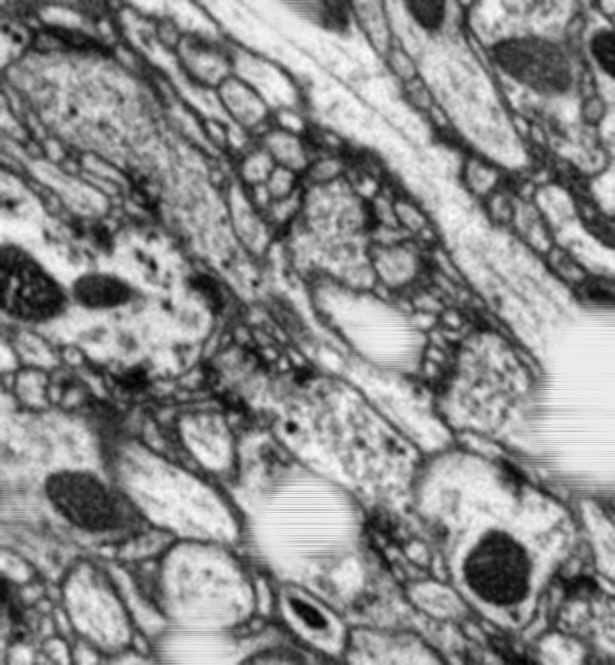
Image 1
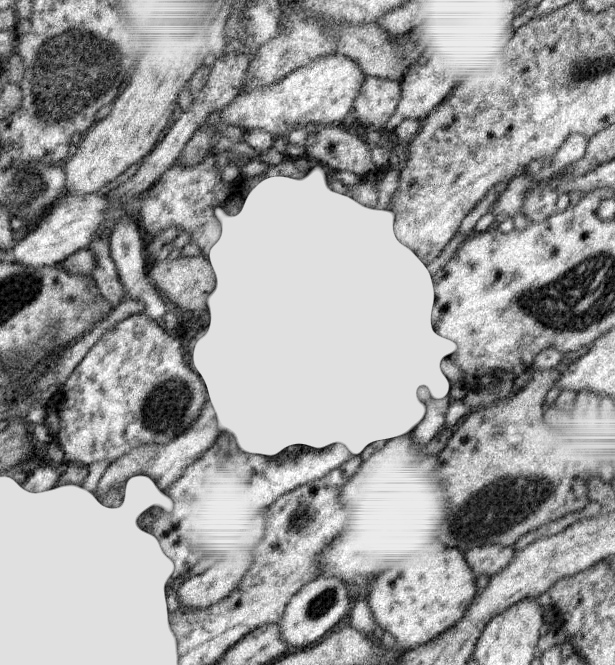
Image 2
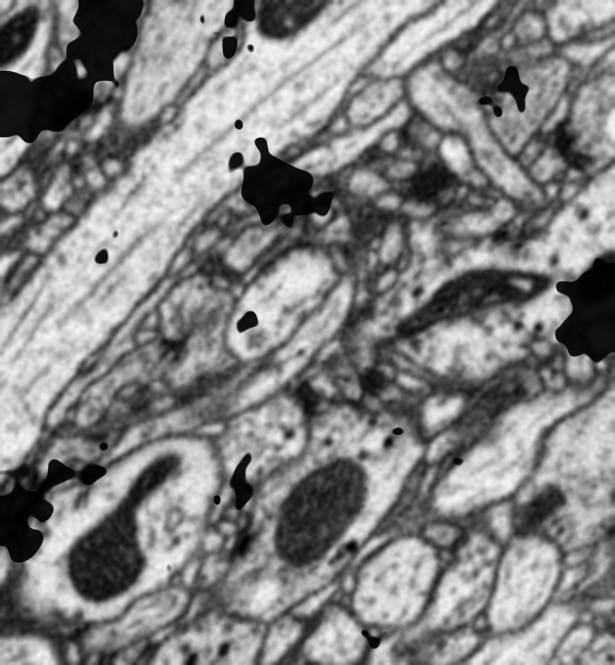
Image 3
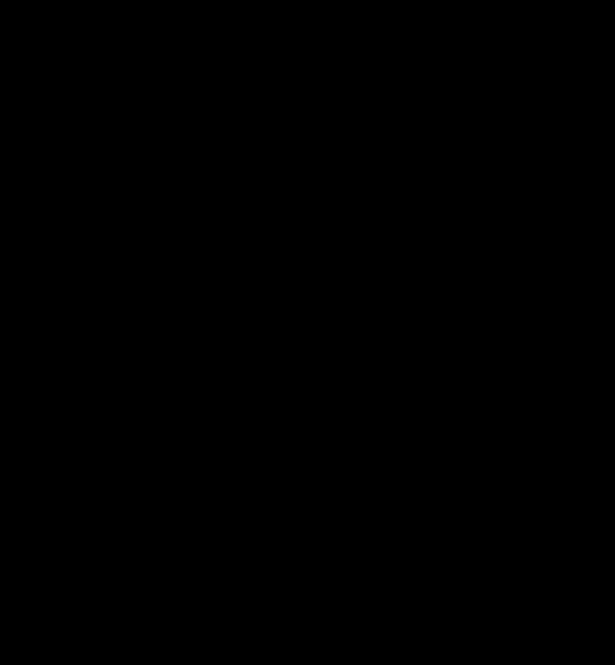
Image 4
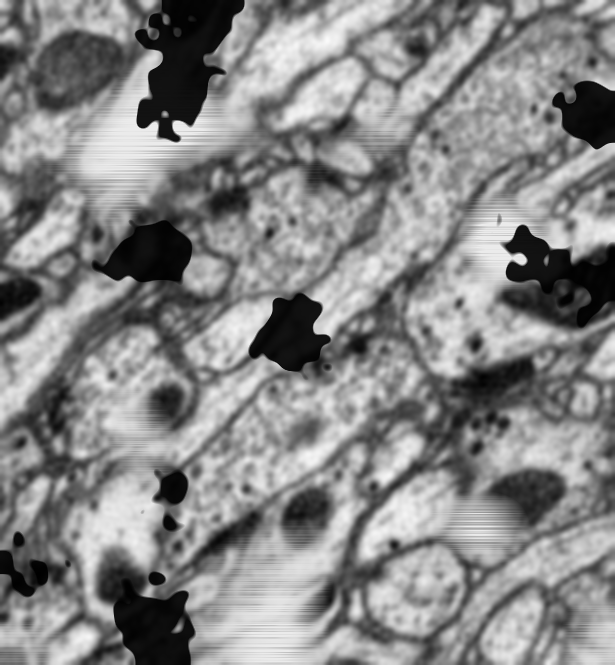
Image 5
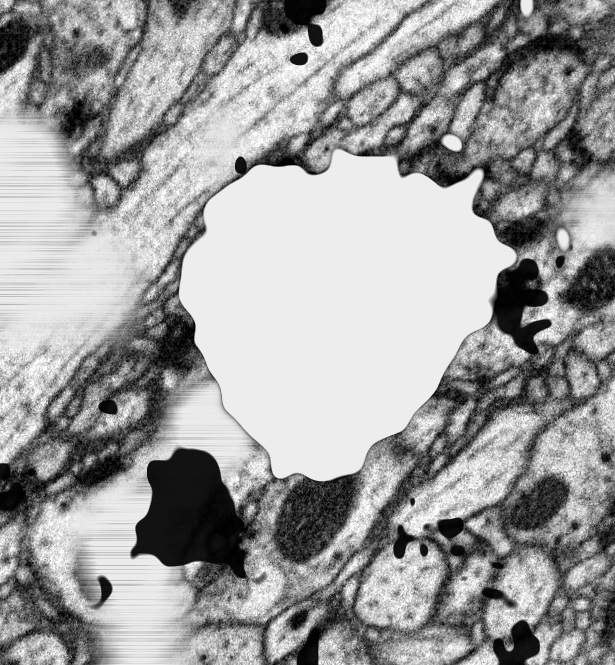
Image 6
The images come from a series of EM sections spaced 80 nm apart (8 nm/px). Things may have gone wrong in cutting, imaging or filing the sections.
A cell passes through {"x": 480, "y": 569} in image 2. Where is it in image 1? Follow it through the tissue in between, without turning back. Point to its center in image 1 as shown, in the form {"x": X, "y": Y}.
{"x": 153, "y": 543}

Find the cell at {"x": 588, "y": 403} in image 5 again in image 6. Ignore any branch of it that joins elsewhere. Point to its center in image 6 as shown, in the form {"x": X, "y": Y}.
{"x": 581, "y": 375}

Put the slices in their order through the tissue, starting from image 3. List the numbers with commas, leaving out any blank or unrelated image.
3, 6, 1, 5, 2

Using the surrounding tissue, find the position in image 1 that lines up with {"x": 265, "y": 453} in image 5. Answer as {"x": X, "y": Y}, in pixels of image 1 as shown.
{"x": 349, "y": 453}

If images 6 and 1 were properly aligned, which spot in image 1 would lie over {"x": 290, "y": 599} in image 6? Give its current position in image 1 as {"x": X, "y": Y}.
{"x": 324, "y": 599}

